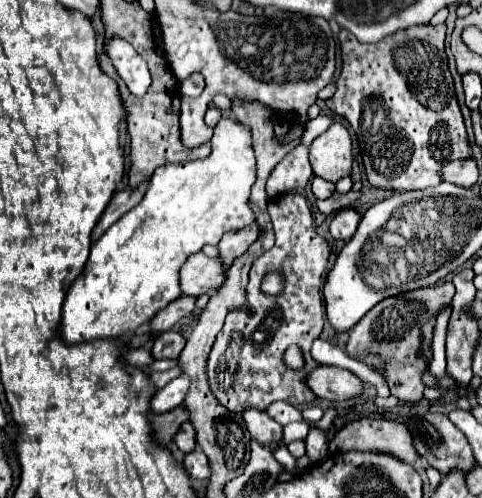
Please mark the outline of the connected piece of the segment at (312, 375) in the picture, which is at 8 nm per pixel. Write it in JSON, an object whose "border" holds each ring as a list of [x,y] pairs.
{"border":[[[319,366],[305,376],[305,384],[317,398],[343,402],[355,398],[363,390],[363,382],[349,370],[337,366]]]}

